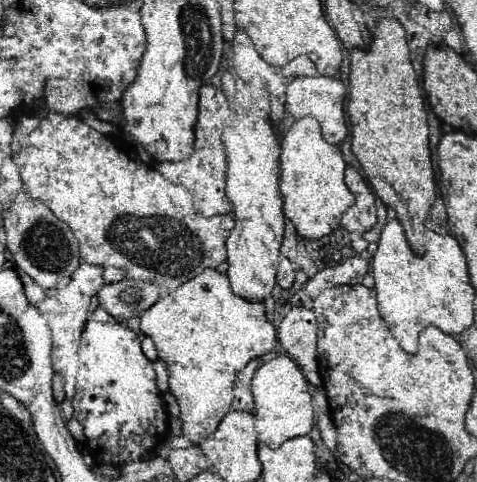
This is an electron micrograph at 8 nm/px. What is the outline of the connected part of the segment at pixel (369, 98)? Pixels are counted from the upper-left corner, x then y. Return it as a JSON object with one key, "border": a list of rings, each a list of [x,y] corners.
{"border":[[[382,20],[376,28],[376,40],[370,52],[352,50],[352,74],[350,74],[350,100],[348,116],[352,120],[352,152],[358,158],[360,166],[376,196],[396,212],[396,220],[406,230],[406,240],[416,252],[424,254],[424,234],[426,222],[436,202],[436,172],[432,166],[430,150],[430,126],[426,102],[420,90],[418,74],[410,62],[410,46],[406,42],[406,32],[396,20]]]}

